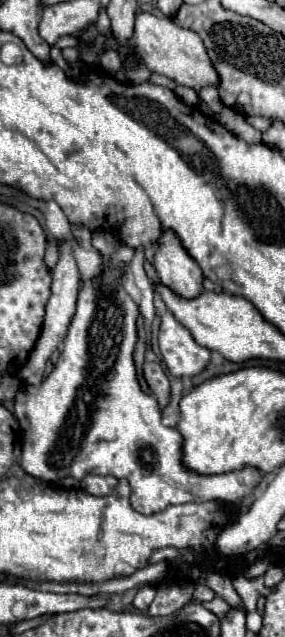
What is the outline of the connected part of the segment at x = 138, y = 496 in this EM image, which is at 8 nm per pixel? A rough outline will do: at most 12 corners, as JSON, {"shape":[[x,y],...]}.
{"shape":[[104,258],[54,370],[16,394],[20,466],[112,474],[140,514],[222,500],[262,474],[200,476],[132,360],[138,306]]}

